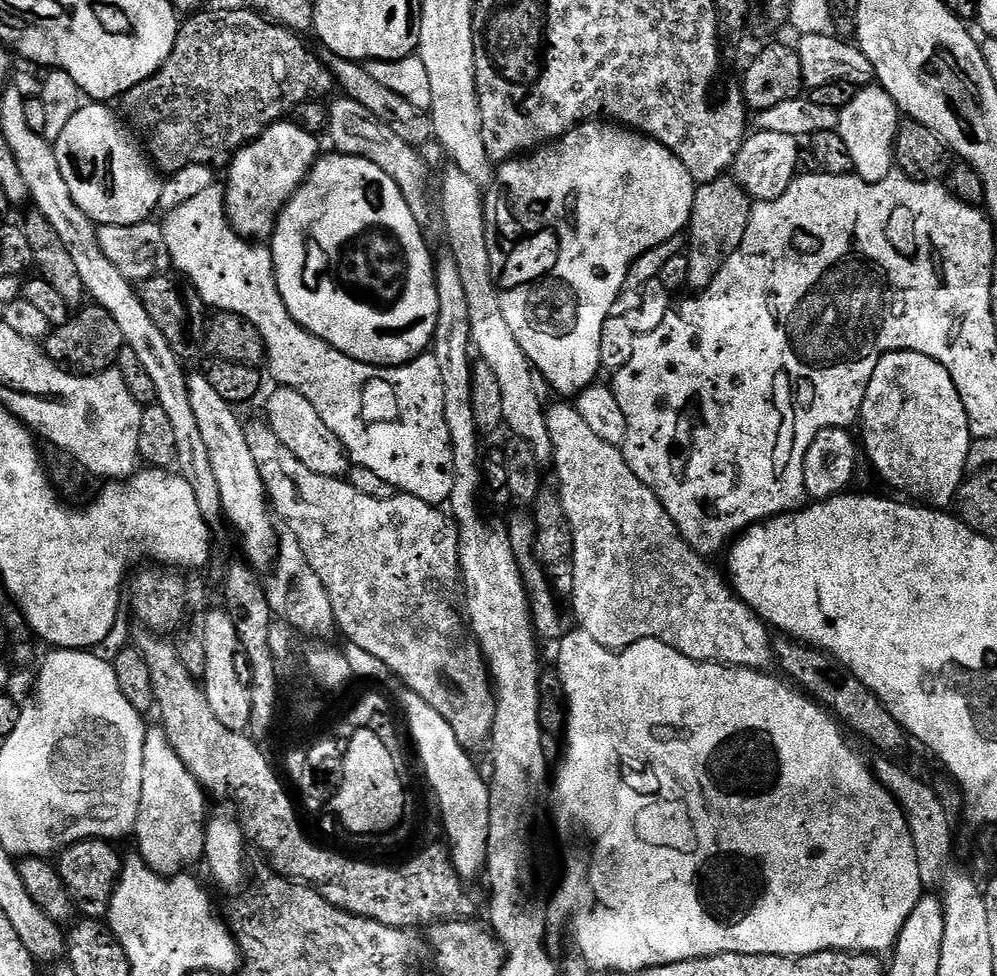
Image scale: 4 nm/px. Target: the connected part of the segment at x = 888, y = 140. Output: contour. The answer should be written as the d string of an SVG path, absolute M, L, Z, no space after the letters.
M864 86L857 91L854 102L839 109L839 113L838 131L842 142L846 142L846 150L850 150L855 175L861 176L871 185L887 180L894 172L896 133L899 132L902 123L902 113L896 99L885 88Z

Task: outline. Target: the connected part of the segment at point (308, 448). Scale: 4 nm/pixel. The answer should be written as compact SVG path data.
M280 386L268 400L267 423L272 425L278 438L310 470L323 476L343 477L350 468L350 453L343 441L339 440L318 414L318 410L300 393L298 388Z

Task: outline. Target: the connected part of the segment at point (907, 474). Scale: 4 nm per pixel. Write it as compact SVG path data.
M891 352L878 362L878 370L866 390L866 398L860 407L860 420L864 424L862 448L866 458L880 471L880 476L892 488L909 492L909 497L944 510L955 501L956 493L969 471L972 460L972 421L964 397L952 373L944 364L939 364L921 352Z

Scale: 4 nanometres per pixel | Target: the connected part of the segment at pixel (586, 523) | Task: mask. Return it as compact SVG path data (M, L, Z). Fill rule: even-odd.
M560 402L564 404L553 403L548 409L548 429L552 439L552 454L554 465L556 464L556 476L560 479L560 496L564 499L562 503L562 512L569 524L572 526L572 537L574 546L572 547L572 591L570 599L576 607L576 612L580 615L579 627L583 631L594 634L594 638L602 646L619 650L629 648L643 640L661 640L666 642L671 648L677 648L686 658L699 660L701 662L715 662L718 664L727 664L733 668L754 668L757 670L771 669L774 664L773 633L769 625L764 623L758 613L737 595L735 588L726 579L725 573L720 572L712 565L701 553L698 553L684 541L680 535L680 528L674 522L674 518L666 510L663 501L656 496L655 490L628 465L628 459L624 456L623 451L617 445L606 442L598 438L598 434L588 425L586 418L571 403Z

